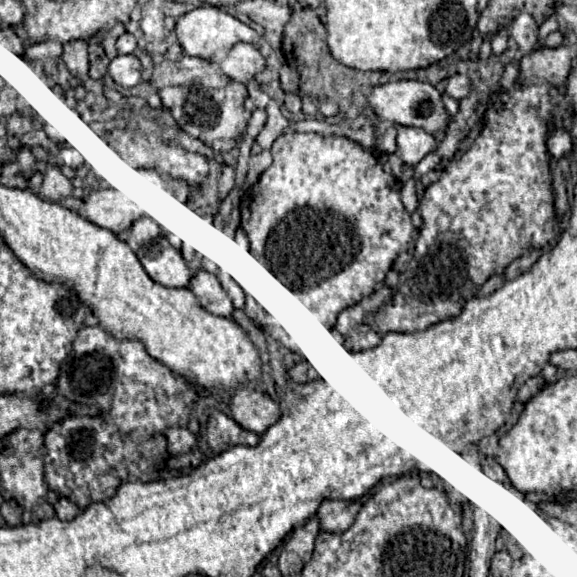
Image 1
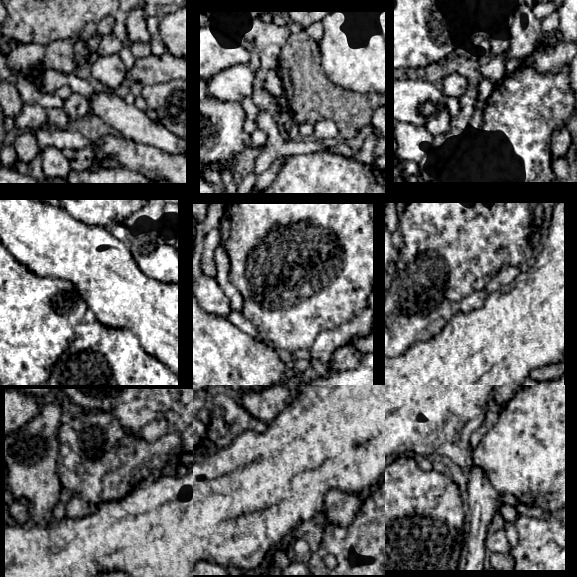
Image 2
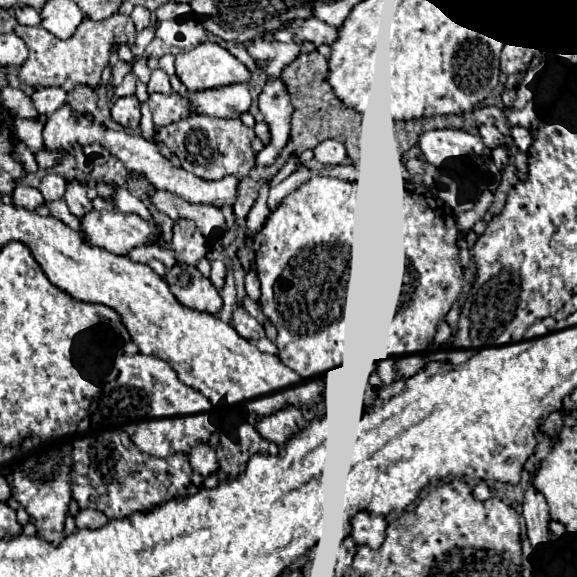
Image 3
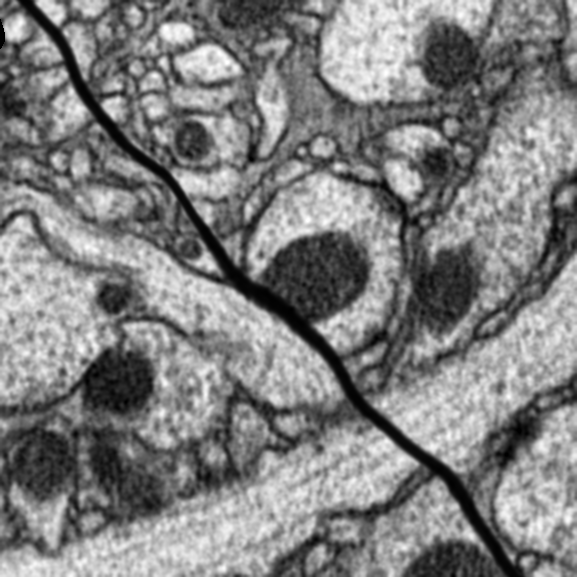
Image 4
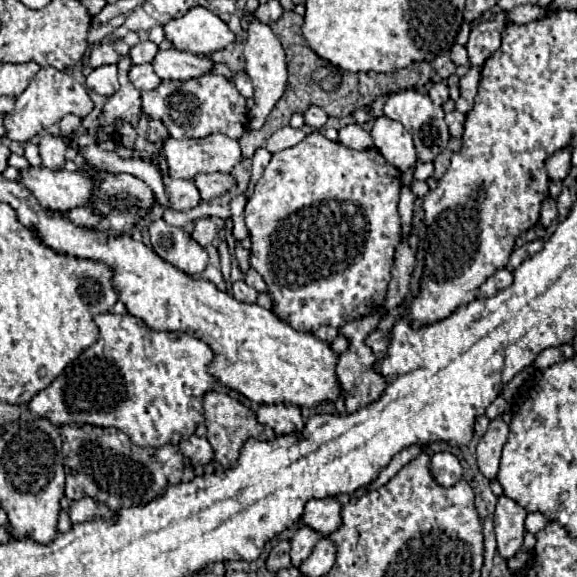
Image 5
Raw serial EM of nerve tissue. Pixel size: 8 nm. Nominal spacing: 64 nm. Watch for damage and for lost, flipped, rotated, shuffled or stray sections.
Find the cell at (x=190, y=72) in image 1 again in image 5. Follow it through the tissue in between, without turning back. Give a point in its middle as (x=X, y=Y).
(x=141, y=76)

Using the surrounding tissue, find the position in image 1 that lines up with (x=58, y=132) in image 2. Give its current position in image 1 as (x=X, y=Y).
(x=58, y=149)

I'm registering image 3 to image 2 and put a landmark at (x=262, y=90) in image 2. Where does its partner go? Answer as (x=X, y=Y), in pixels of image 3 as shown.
(x=267, y=111)

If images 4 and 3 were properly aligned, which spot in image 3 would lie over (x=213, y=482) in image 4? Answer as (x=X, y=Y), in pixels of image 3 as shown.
(x=207, y=491)

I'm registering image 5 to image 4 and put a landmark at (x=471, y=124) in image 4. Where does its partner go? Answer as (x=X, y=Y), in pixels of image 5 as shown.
(x=460, y=91)

